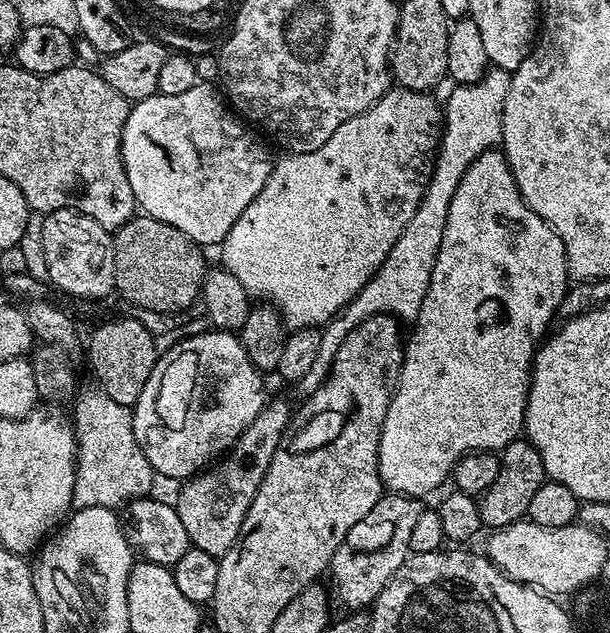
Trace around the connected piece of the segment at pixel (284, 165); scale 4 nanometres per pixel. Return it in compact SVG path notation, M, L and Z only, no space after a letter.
M399 86L389 87L374 107L342 122L342 126L338 126L338 130L334 130L334 134L330 134L330 138L326 138L326 142L322 142L318 150L281 155L281 160L279 157L273 163L270 178L266 178L266 186L262 186L258 198L254 198L254 202L250 202L250 206L242 210L238 222L230 226L230 234L226 234L223 244L218 248L219 263L227 272L234 274L234 278L238 278L238 282L248 291L249 297L256 299L257 296L260 299L257 301L270 302L271 307L280 313L285 329L320 328L329 320L333 320L366 286L366 282L370 282L370 278L380 269L382 262L386 262L390 250L394 250L394 242L402 238L402 230L406 230L406 224L410 222L410 218L414 218L414 210L418 210L424 191L428 189L436 153L440 147L444 114L441 101L436 101L434 97L435 95L426 92L415 92Z

